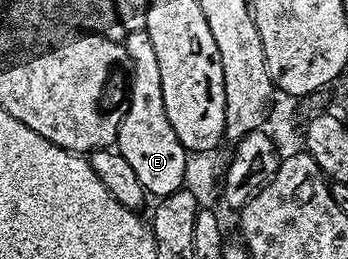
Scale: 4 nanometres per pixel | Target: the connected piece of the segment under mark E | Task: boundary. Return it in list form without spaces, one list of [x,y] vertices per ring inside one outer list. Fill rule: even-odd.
[[[146,29],[128,33],[125,38],[125,50],[129,55],[129,62],[131,58],[131,95],[127,98],[127,111],[121,114],[119,118],[119,141],[117,143],[117,149],[121,156],[125,156],[125,160],[129,160],[129,164],[133,168],[133,173],[137,176],[137,180],[141,180],[141,184],[148,195],[154,196],[156,199],[161,199],[169,196],[173,192],[184,189],[183,181],[185,180],[185,162],[188,151],[181,144],[181,140],[177,140],[177,132],[173,132],[173,124],[169,124],[169,116],[165,116],[165,96],[161,92],[161,68],[157,65],[157,52],[153,52],[153,40],[149,40]]]

